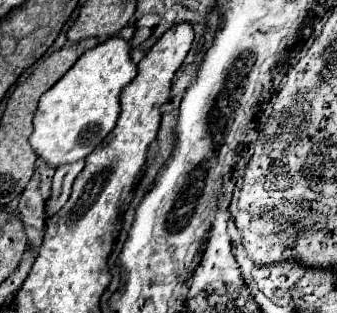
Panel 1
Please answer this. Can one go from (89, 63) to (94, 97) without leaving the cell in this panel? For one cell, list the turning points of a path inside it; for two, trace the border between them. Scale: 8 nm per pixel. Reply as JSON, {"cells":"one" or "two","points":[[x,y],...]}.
{"cells":"one","points":[[96,80]]}

